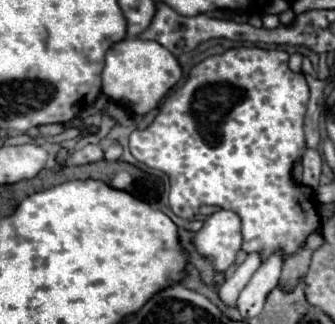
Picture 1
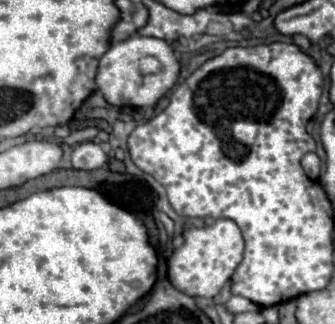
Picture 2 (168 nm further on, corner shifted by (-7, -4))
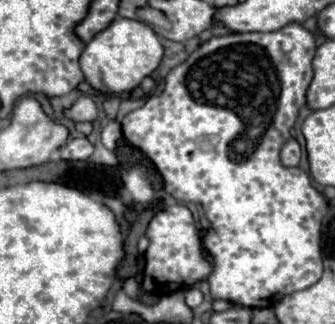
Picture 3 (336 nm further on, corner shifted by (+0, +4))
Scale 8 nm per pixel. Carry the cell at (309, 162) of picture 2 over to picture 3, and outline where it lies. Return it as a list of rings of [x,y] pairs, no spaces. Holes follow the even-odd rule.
[[[291,138],[281,150],[281,162],[285,166],[299,166],[299,160],[301,160],[301,146],[295,138]]]

